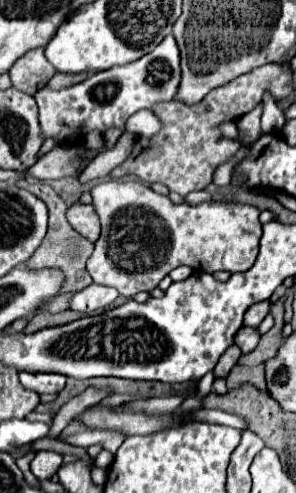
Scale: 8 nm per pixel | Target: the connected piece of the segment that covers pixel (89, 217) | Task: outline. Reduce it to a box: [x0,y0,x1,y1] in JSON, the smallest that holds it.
[66,202,100,242]

